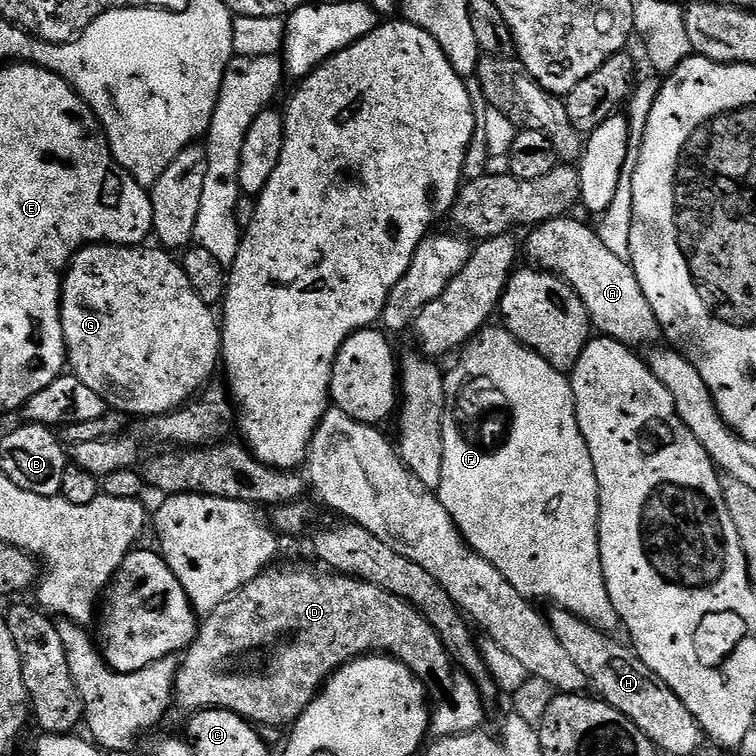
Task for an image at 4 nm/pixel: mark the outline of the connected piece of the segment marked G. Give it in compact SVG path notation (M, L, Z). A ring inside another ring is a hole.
M90 244L87 248L80 249L73 256L72 263L68 265L62 276L60 317L62 318L66 364L71 375L78 377L82 382L86 382L86 386L90 386L90 390L94 390L94 394L98 394L106 401L109 409L123 412L129 417L155 418L165 416L167 412L175 412L177 408L183 408L215 377L212 375L218 372L222 364L222 349L220 347L222 324L217 313L216 316L212 313L215 312L213 305L202 302L202 298L198 298L198 294L194 294L194 286L190 286L190 278L186 278L183 263L179 259L171 260L168 257L171 255L163 247L148 247L125 246L123 244Z

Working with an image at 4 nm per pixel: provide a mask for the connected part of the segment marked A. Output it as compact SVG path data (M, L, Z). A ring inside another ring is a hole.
M571 215L559 216L557 220L535 225L527 233L528 256L532 259L529 261L563 276L564 281L582 298L592 327L599 335L629 346L655 345L662 336L660 323L654 310L650 310L650 302L646 302L646 294L642 294L642 286L631 263L625 257L613 254L602 243L599 231L593 225L591 228L580 220L572 219Z

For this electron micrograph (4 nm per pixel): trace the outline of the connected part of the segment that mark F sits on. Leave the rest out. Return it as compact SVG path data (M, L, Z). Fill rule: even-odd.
M485 326L476 333L474 337L474 345L476 344L476 352L470 358L460 364L461 371L468 374L474 374L474 392L480 392L480 396L476 398L474 406L445 406L444 407L444 457L442 458L442 478L440 479L440 487L438 495L442 506L446 506L446 510L450 514L450 518L454 518L454 522L458 526L458 530L464 536L464 541L472 547L477 554L486 562L490 562L500 571L502 578L506 578L506 582L510 582L510 586L514 586L514 590L518 590L518 594L527 596L533 601L540 602L543 596L549 596L551 603L556 606L562 606L566 610L570 610L576 616L580 616L588 624L593 624L601 632L609 634L615 633L615 628L621 627L618 618L618 610L614 610L614 602L610 602L610 594L606 590L606 578L602 574L602 558L600 557L600 491L598 490L598 478L594 474L594 462L590 458L590 450L586 446L586 438L582 438L582 430L576 421L576 407L574 406L574 394L572 393L572 381L561 369L550 366L550 362L546 362L546 358L542 358L534 350L530 350L522 342L518 342L518 338L514 338L509 334L508 329L503 326Z

